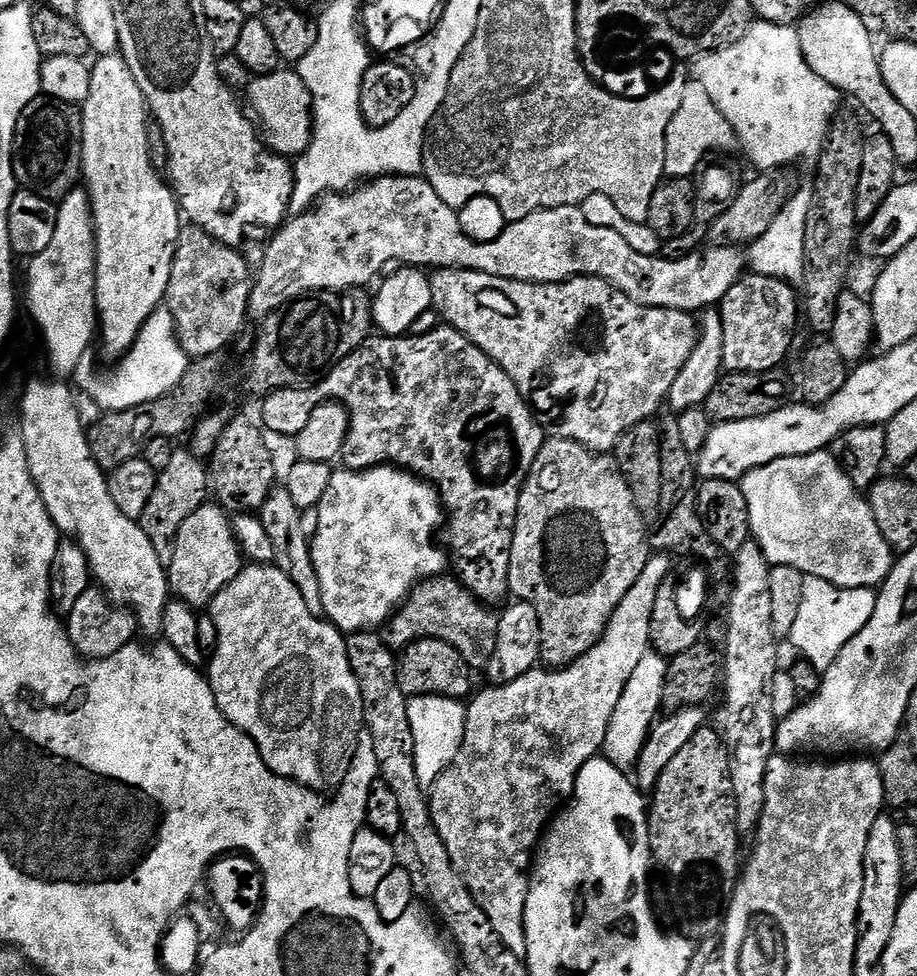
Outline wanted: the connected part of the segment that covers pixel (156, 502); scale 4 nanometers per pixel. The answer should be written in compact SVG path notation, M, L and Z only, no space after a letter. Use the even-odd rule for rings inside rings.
M173 451L170 466L162 470L156 477L154 493L150 496L145 509L140 515L139 523L146 536L153 543L154 552L158 560L168 567L174 560L175 543L178 530L190 518L191 514L207 503L208 472L201 461L193 457L191 451Z

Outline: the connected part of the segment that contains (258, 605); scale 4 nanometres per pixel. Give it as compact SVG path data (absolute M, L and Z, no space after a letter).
M252 562L241 568L239 574L212 600L210 615L218 630L218 642L216 651L211 653L210 663L206 668L206 679L212 685L212 693L222 714L231 724L238 726L238 730L242 730L256 742L260 757L266 762L266 766L270 766L274 774L285 776L286 779L294 780L297 784L303 784L305 788L316 784L318 790L331 790L332 784L336 784L340 781L340 776L344 776L344 768L348 768L348 760L352 760L352 748L356 748L356 728L360 728L360 722L364 719L362 694L358 690L358 678L354 678L354 670L350 666L345 633L327 619L310 614L302 594L298 594L298 586L294 586L294 582L290 582L290 578L286 578L286 574L282 574L282 570L272 562L266 564Z

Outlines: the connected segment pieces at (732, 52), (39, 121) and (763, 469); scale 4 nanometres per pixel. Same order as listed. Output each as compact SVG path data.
M753 23L738 42L728 44L718 52L705 52L695 57L690 72L695 83L701 84L710 94L710 102L722 110L726 122L736 132L737 141L744 144L744 152L756 170L784 170L787 164L803 156L819 153L828 128L841 111L842 93L829 82L814 74L807 65L799 45L799 34L791 24Z
M43 94L34 97L30 106L22 110L16 127L16 141L12 144L12 169L16 183L23 191L33 192L42 198L59 202L70 194L82 180L84 166L84 118L81 109Z
M831 451L778 458L747 472L739 486L742 494L746 494L751 539L760 547L769 565L794 566L794 570L803 572L805 576L825 579L840 588L875 589L890 574L894 563L893 550L886 538L882 538L882 530L878 530L878 522L874 522L867 499L851 484Z

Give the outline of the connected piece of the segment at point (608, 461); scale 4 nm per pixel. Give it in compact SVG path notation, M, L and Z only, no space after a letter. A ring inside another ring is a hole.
M545 439L542 450L530 470L528 480L524 483L522 494L518 498L518 514L510 546L510 566L508 567L508 590L519 603L534 606L538 614L540 627L540 658L539 663L545 669L555 670L573 664L582 654L589 652L600 641L606 626L612 620L614 610L618 610L618 602L626 598L630 586L638 582L644 573L644 567L650 555L650 536L646 531L646 522L638 514L638 506L634 506L634 494L630 494L630 486L620 473L620 466L611 455L591 452L588 448L576 444L573 440Z

